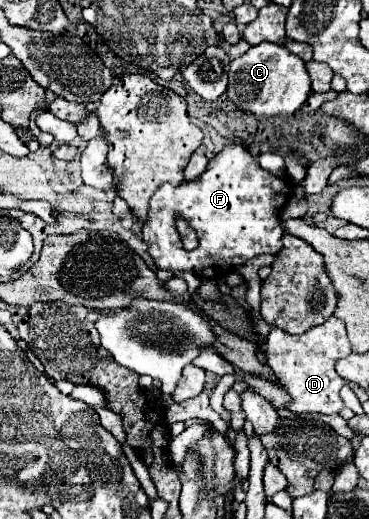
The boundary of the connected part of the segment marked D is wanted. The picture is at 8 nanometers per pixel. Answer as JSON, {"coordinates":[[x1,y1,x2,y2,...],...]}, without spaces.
{"coordinates":[[332,316,322,326,314,326,300,336,292,336,280,328,272,328,264,346,266,346,268,366,272,368,278,384,290,396,286,410,294,414,312,414,312,412,336,414,338,410,342,410,342,400,338,392,346,382,338,376,334,364,340,358,346,358,352,352,352,348,346,336,346,326,338,318]]}

